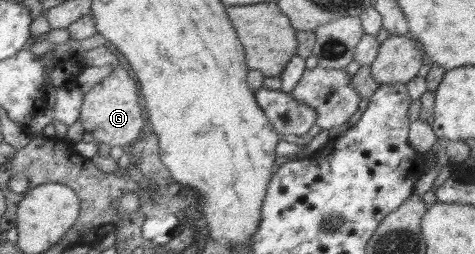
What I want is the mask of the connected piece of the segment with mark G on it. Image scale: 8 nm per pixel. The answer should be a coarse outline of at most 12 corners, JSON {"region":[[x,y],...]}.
{"region":[[125,63],[84,94],[78,121],[128,149],[145,122]]}

